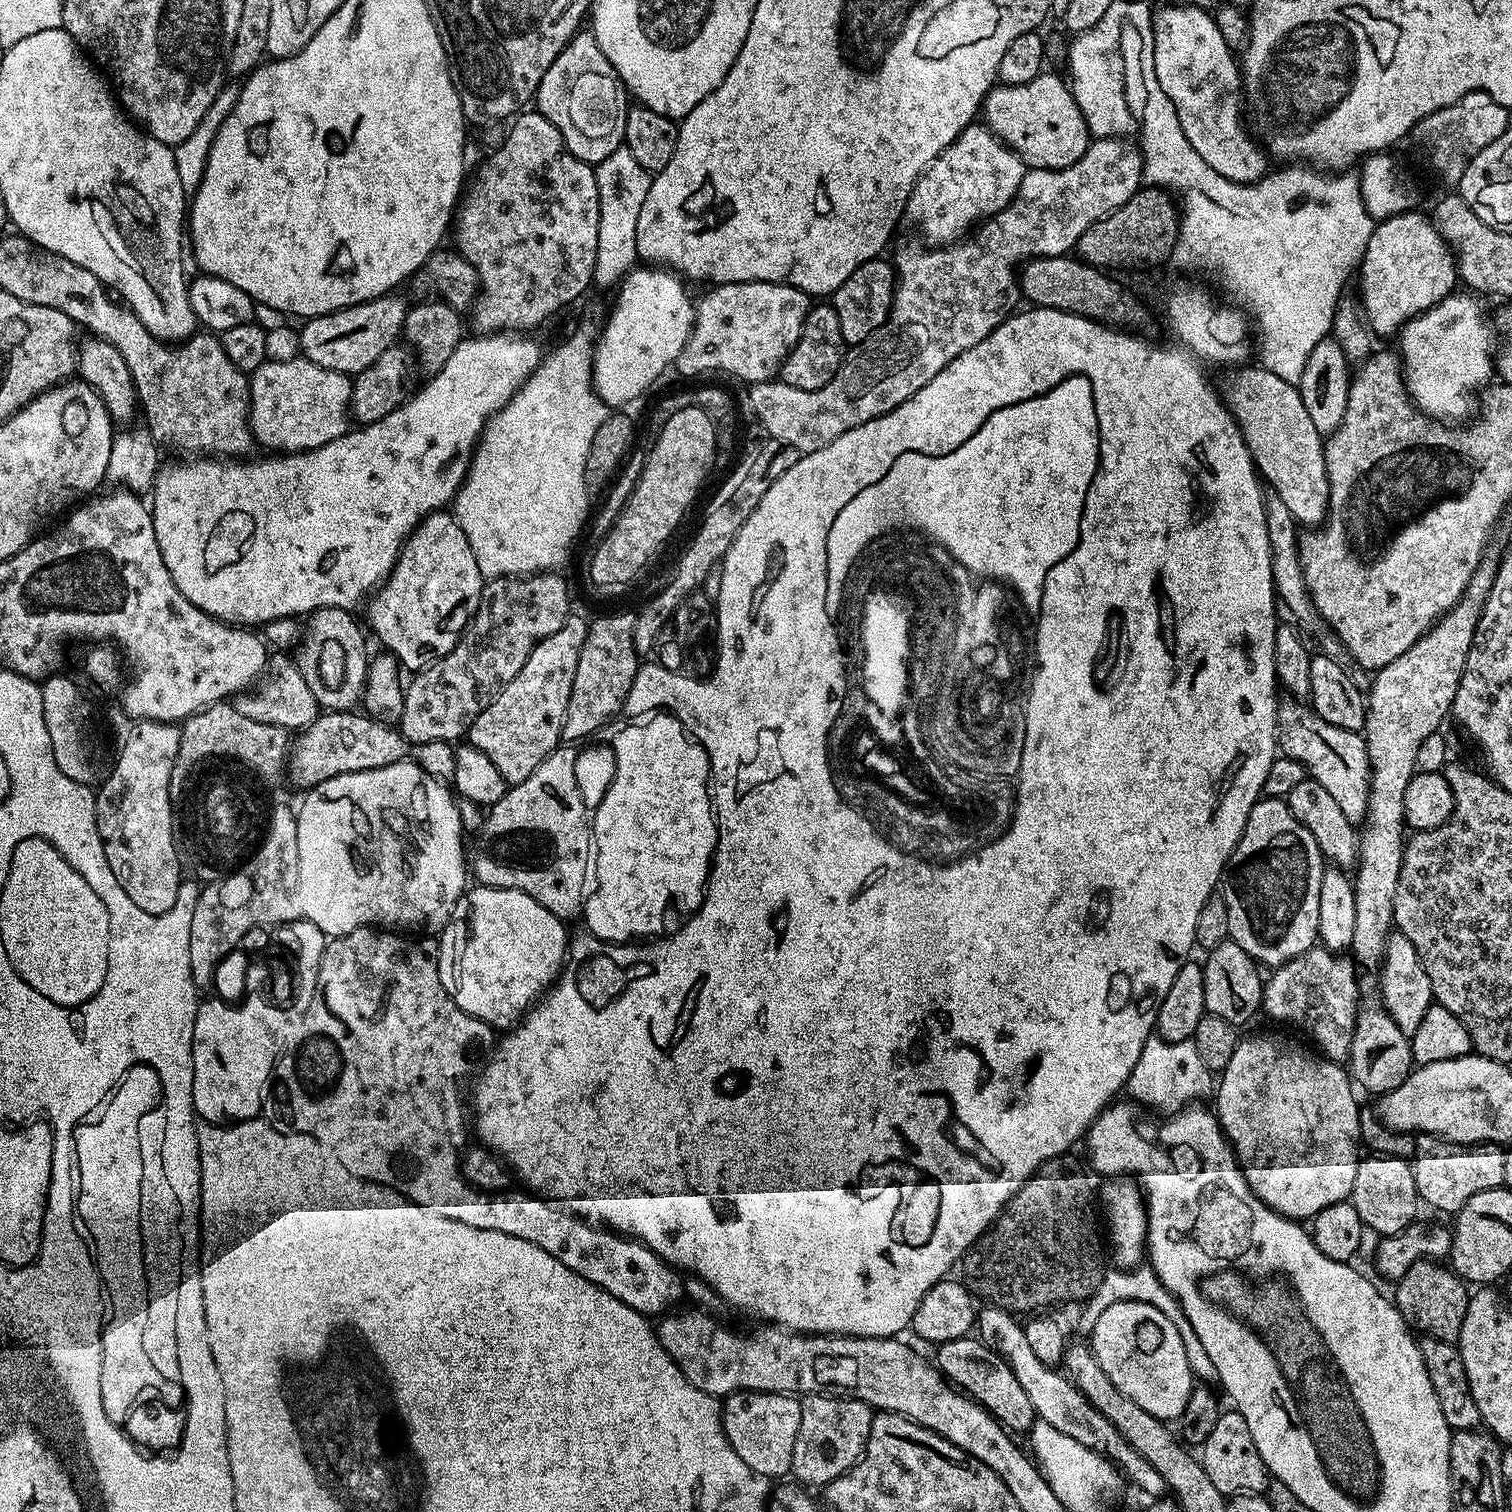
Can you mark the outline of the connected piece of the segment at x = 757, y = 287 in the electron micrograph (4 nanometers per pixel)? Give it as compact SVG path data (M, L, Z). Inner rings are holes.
M757 280L717 284L709 289L701 300L695 301L696 321L682 354L678 354L675 371L684 376L700 376L704 371L725 372L745 380L748 386L773 379L802 334L810 307L808 293L789 284Z

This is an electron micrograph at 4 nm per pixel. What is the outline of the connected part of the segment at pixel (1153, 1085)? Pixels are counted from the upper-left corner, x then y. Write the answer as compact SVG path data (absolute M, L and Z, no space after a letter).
M1159 1035L1149 1036L1142 1054L1138 1054L1138 1066L1130 1074L1126 1092L1135 1103L1145 1109L1157 1108L1163 1114L1175 1114L1182 1108L1195 1105L1203 1096L1211 1097L1214 1092L1214 1076L1202 1062L1192 1040L1166 1042Z

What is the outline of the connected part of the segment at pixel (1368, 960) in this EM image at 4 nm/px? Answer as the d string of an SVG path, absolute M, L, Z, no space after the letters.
M1485 554L1458 603L1440 617L1421 640L1410 646L1406 654L1398 654L1394 662L1379 669L1373 675L1376 677L1372 680L1372 689L1367 689L1362 735L1372 777L1368 825L1358 836L1358 863L1354 868L1354 938L1350 949L1351 959L1361 969L1376 970L1384 963L1388 937L1394 931L1394 898L1404 861L1406 786L1410 786L1410 778L1418 771L1418 746L1422 746L1430 734L1441 731L1440 723L1449 719L1476 627L1498 569L1500 560Z

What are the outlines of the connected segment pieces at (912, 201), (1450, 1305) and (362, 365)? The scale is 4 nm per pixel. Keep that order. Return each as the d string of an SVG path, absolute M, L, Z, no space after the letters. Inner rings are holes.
M970 123L966 130L962 130L962 134L958 134L954 143L946 150L942 150L939 158L918 178L908 199L907 219L920 224L920 232L929 245L955 244L965 239L985 218L1003 210L1016 197L1018 186L1022 186L1025 171L1025 162L1014 149L1001 142L983 123Z
M1419 1260L1414 1262L1414 1266L1410 1266L1410 1270L1406 1270L1406 1274L1402 1274L1400 1280L1395 1281L1394 1288L1396 1309L1413 1333L1451 1344L1459 1341L1462 1318L1466 1318L1470 1288L1451 1267L1435 1260Z
M400 294L380 296L330 314L310 316L299 325L300 350L303 359L314 362L326 370L355 374L366 370L393 344L401 339L410 307Z

